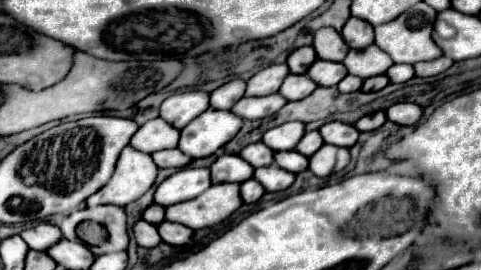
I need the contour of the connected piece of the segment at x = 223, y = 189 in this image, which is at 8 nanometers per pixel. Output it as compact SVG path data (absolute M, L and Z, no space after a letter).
M218 183L206 189L200 197L170 205L166 209L166 219L182 223L190 229L206 229L224 219L228 219L240 205L240 185L236 183Z

